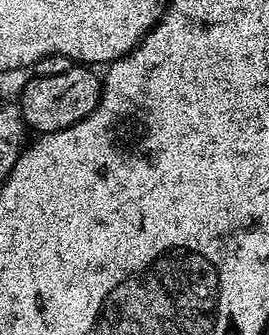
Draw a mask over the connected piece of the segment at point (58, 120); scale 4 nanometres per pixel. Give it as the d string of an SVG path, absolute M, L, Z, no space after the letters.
M83 63L72 64L71 69L61 75L32 76L30 80L17 98L17 104L23 124L39 135L73 127L73 123L85 119L85 115L89 115L99 102L100 74Z

